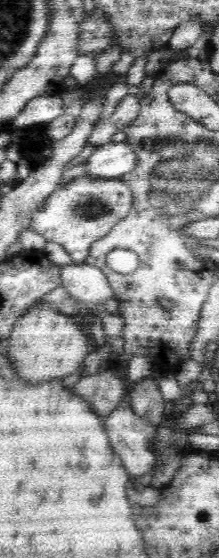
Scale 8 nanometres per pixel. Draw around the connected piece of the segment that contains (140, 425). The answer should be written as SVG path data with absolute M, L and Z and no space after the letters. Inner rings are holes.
M123 402L104 418L104 426L109 434L109 442L123 460L123 467L131 482L154 468L153 449L146 445L150 438L156 436L155 425L137 416L132 407Z

